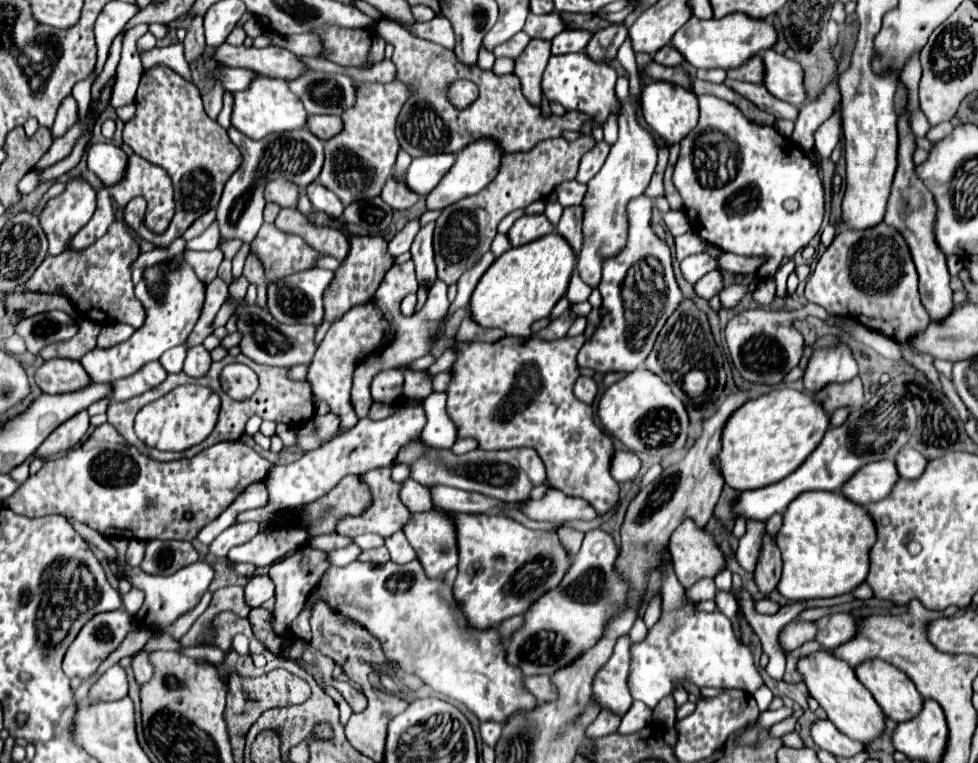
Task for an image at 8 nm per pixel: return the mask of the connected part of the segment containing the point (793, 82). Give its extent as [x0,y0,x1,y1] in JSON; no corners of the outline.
[764,50,806,108]

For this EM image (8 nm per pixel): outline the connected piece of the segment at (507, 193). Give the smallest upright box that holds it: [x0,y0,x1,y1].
[434,126,596,286]

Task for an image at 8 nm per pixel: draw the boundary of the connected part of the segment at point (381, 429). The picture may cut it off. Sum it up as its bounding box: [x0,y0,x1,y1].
[236,406,426,522]

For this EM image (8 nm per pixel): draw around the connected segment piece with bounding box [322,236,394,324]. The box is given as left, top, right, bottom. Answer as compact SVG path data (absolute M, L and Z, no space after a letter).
M350 236L348 256L342 260L340 268L334 272L334 280L324 292L324 318L322 322L334 324L348 310L360 304L368 304L374 298L384 274L394 266L394 256L388 252L388 242L382 236Z

